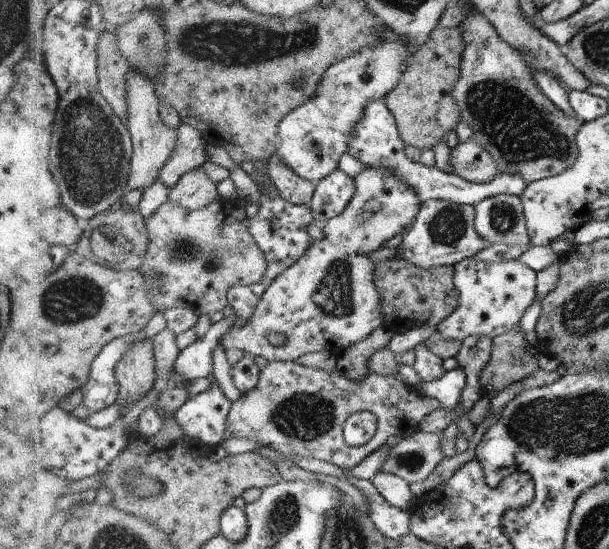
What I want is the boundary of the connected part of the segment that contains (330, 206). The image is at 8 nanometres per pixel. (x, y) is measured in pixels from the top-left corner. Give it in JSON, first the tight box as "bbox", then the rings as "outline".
{"bbox":[310,169,355,225],"outline":[[[339,169],[315,184],[310,211],[317,224],[323,225],[329,219],[338,217],[355,197],[355,181],[347,172]]]}

